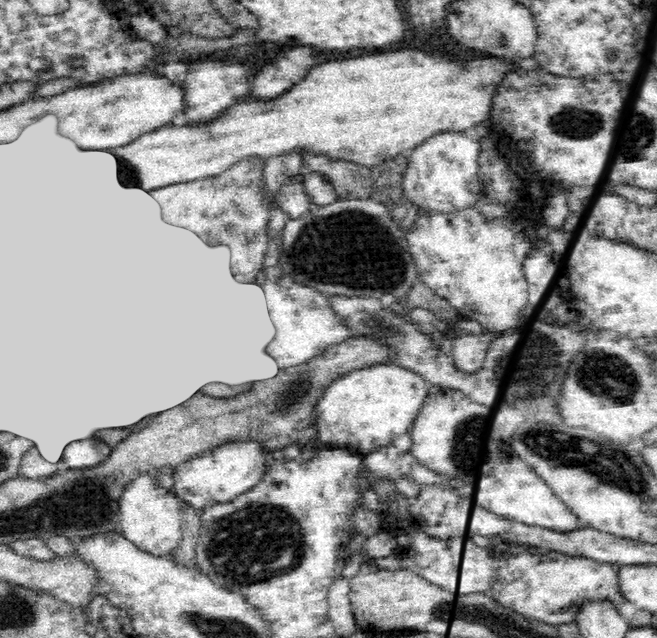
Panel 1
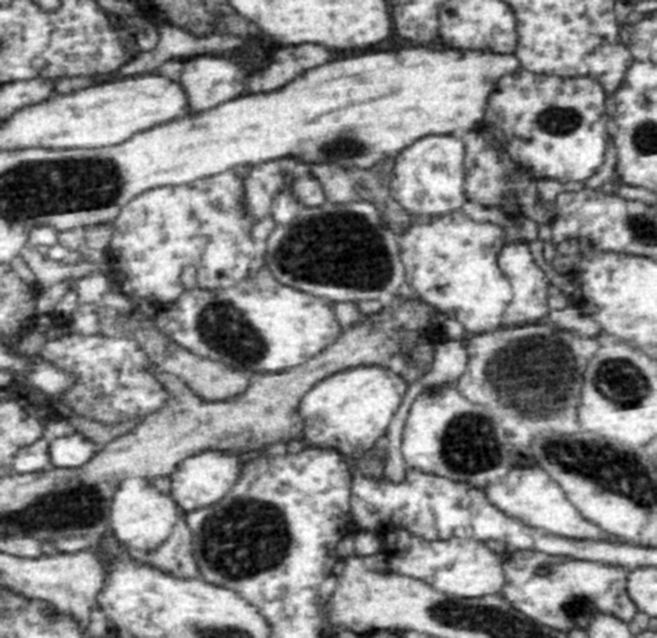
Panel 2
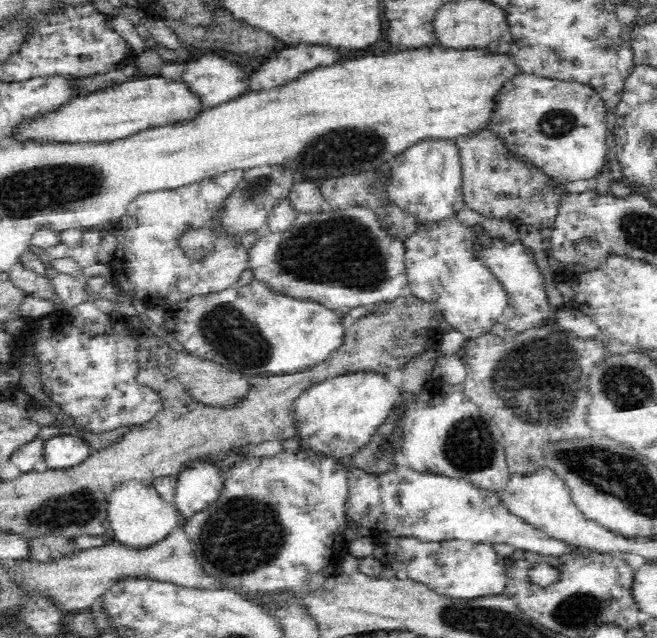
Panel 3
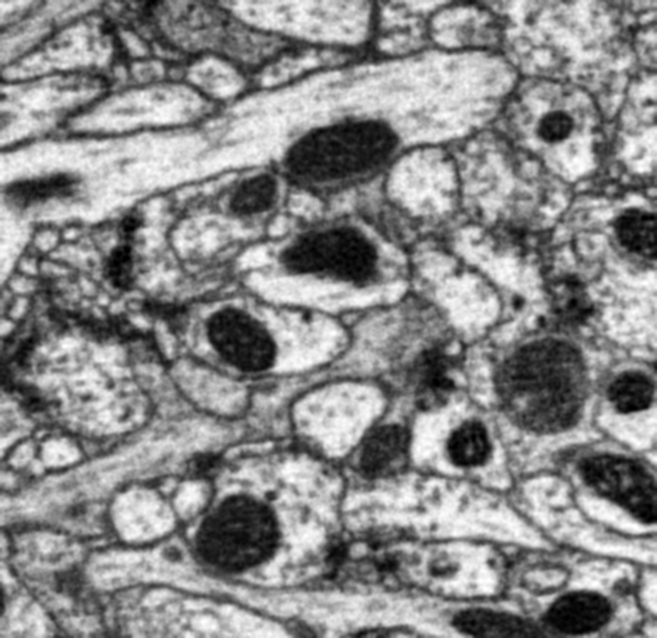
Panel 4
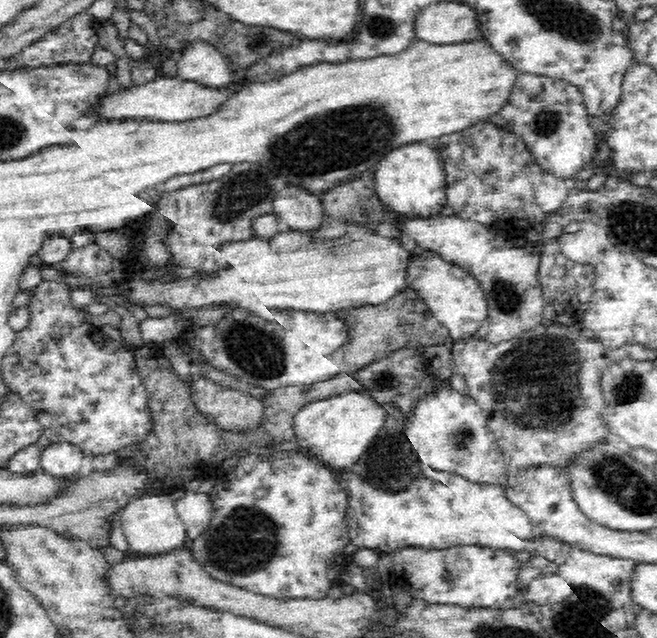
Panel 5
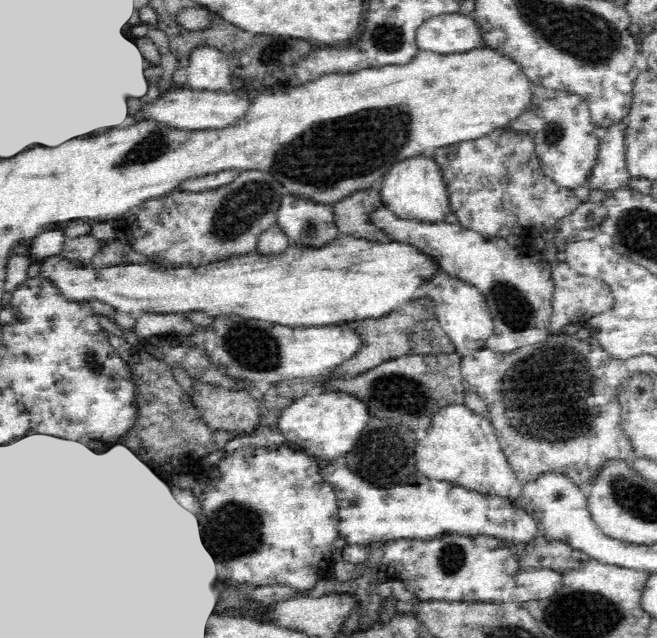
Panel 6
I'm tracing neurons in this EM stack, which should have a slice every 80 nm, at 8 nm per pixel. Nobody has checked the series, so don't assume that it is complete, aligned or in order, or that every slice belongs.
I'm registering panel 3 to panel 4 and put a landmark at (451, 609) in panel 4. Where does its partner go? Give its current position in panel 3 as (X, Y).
(451, 609)

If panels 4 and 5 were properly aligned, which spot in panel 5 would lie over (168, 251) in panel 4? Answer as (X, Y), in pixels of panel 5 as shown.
(176, 258)

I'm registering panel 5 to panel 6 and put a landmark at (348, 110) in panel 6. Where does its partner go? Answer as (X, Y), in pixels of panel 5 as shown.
(340, 103)

